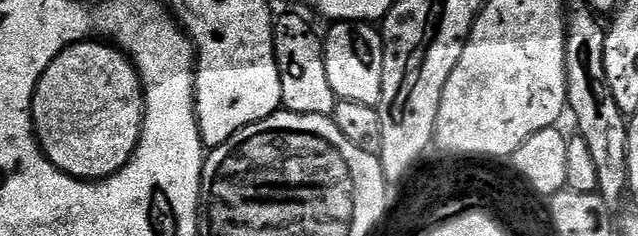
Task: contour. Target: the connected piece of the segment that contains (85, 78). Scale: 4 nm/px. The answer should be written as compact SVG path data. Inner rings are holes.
M82 40L62 50L41 75L31 115L46 157L74 179L97 182L127 164L143 127L142 82L128 55L111 44Z

